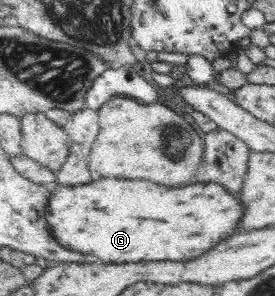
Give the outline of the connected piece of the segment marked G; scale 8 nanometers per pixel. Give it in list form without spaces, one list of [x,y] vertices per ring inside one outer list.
[[[103,178],[99,182],[89,182],[89,184],[81,184],[74,187],[68,187],[56,182],[49,186],[48,199],[46,200],[44,219],[46,222],[46,230],[50,237],[61,248],[75,254],[85,254],[89,258],[95,258],[103,264],[133,264],[133,262],[159,262],[159,260],[185,260],[185,258],[195,258],[199,254],[203,254],[205,250],[209,250],[213,244],[217,244],[223,236],[229,236],[235,226],[237,220],[241,218],[242,206],[240,202],[235,200],[233,196],[225,194],[224,187],[220,184],[209,184],[209,186],[187,186],[187,188],[165,188],[165,186],[157,186],[151,182],[143,182],[143,180],[117,180],[117,178]]]

